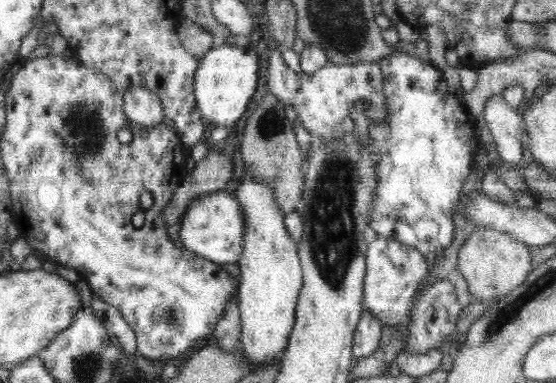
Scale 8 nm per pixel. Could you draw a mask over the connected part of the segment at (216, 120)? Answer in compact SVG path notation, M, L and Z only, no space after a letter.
M214 45L200 59L194 75L194 94L197 108L203 119L215 126L233 127L237 119L247 111L251 97L257 96L257 81L259 81L259 53L249 48L249 45Z

